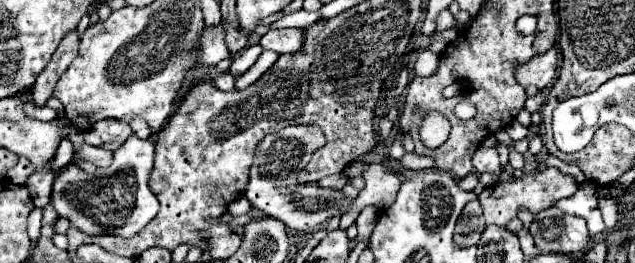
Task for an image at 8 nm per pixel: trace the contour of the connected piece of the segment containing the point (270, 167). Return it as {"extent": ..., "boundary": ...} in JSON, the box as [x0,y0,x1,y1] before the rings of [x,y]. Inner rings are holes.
{"extent":[245,125,353,233],"boundary":[[[293,125],[285,127],[275,135],[267,135],[259,149],[255,151],[255,161],[251,167],[251,179],[249,187],[245,191],[245,197],[249,203],[273,219],[279,219],[285,223],[285,227],[301,233],[313,231],[313,227],[325,223],[327,219],[335,215],[343,215],[351,209],[353,201],[345,199],[343,191],[335,189],[319,189],[315,185],[299,185],[297,175],[299,171],[309,163],[315,149],[321,149],[325,145],[321,127],[305,127],[305,125]]]}

